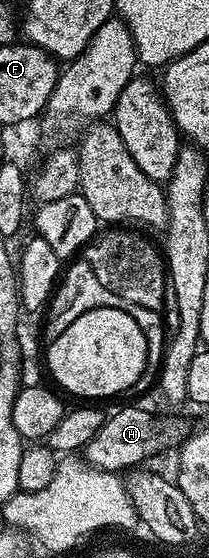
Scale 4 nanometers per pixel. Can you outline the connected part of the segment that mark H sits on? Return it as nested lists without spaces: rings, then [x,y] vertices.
[[[126,406],[118,410],[114,415],[107,417],[102,427],[88,440],[84,451],[84,458],[90,466],[97,470],[104,470],[108,473],[118,474],[129,472],[141,467],[145,458],[158,454],[161,450],[173,451],[181,447],[186,437],[192,433],[192,426],[189,426],[182,418],[157,418],[138,406]]]

